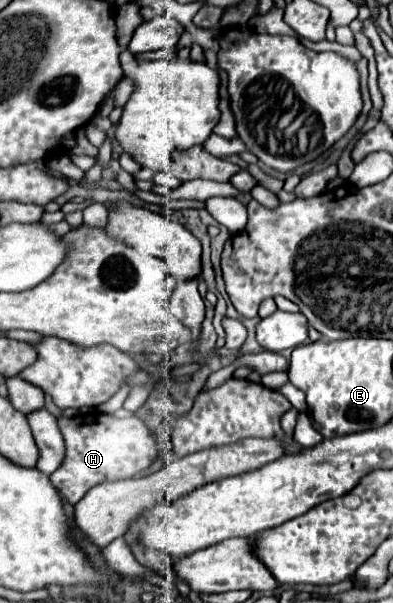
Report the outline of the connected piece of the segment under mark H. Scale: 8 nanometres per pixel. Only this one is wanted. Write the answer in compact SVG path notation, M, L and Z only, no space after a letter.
M87 413L75 417L61 417L59 429L65 439L65 461L51 475L51 483L61 491L61 495L75 505L91 487L103 483L105 479L127 479L145 471L159 457L157 435L135 415L127 419L115 419L103 413Z

